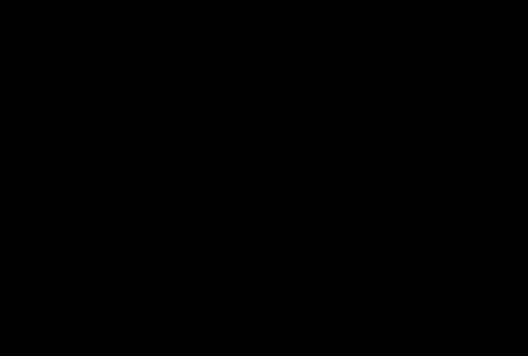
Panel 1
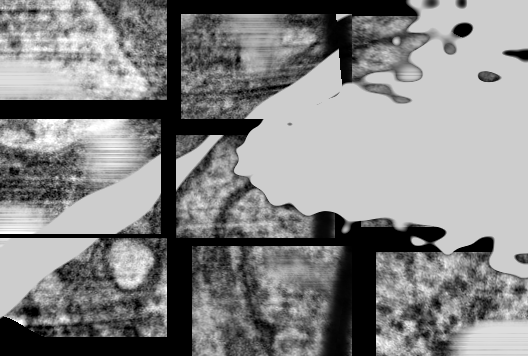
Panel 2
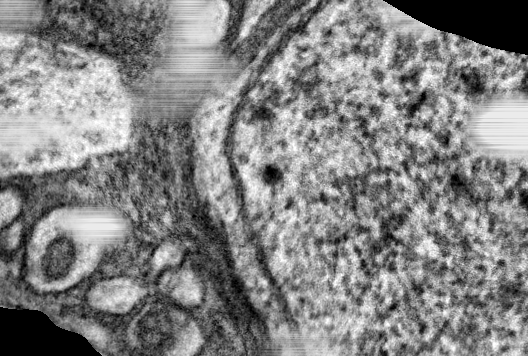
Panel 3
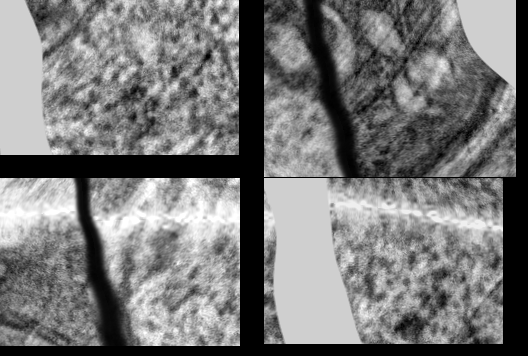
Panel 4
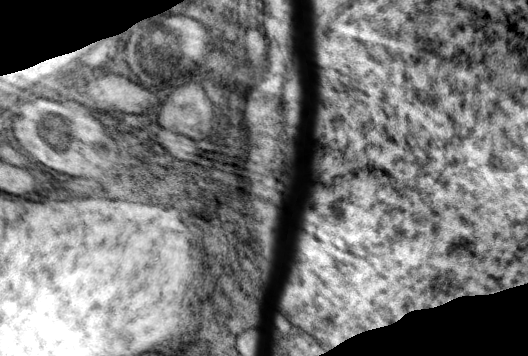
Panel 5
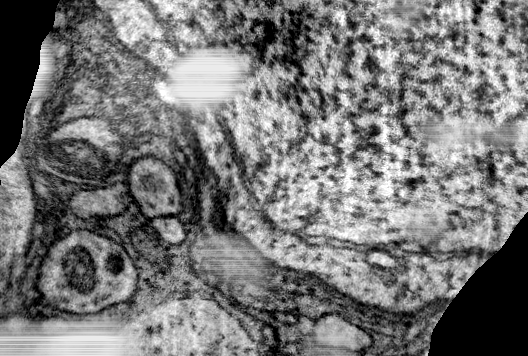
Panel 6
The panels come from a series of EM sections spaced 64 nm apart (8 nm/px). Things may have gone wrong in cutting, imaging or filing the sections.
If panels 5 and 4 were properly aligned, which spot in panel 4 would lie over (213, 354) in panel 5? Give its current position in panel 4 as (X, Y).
(55, 283)

